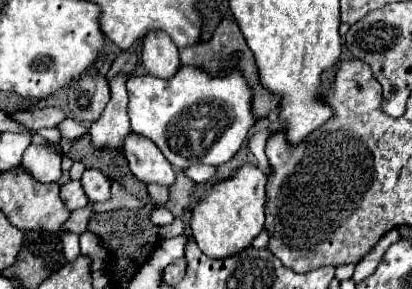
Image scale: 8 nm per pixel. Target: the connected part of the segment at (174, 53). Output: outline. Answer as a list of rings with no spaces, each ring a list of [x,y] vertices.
[[[153,33],[153,37],[145,37],[141,61],[143,61],[145,73],[159,79],[173,77],[181,65],[179,51],[173,45],[173,41],[165,37],[165,33]]]

